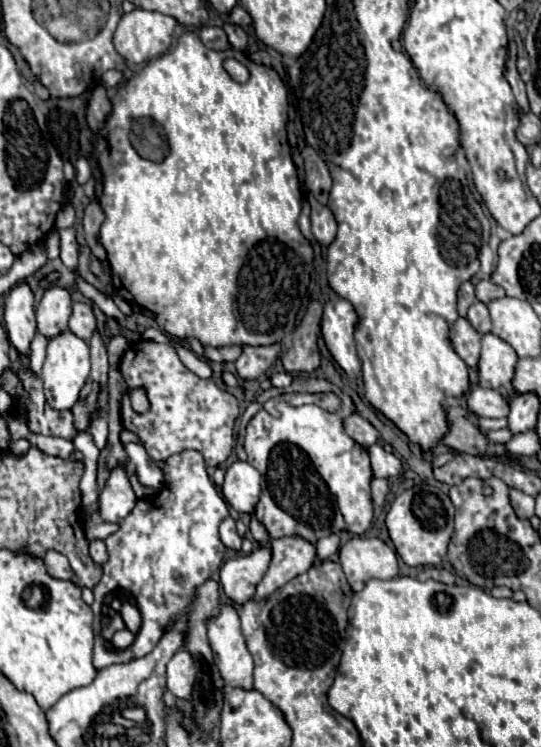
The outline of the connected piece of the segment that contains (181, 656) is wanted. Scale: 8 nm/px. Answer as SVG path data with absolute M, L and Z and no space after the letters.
M177 651L167 663L167 689L181 699L189 699L195 683L195 661L189 651Z

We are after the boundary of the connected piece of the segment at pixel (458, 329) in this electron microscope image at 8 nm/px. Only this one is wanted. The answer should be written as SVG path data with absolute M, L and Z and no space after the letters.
M459 319L451 329L451 341L457 355L473 369L477 369L481 353L481 335L469 325L467 319Z

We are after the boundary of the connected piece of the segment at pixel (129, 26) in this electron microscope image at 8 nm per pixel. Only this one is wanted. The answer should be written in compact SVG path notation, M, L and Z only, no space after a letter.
M133 9L125 13L115 29L113 43L127 63L145 63L163 55L173 39L177 21L169 15Z

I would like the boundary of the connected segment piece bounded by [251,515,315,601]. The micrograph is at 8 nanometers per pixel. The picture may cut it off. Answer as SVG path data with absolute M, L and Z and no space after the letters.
M251 515L251 533L261 545L267 545L271 549L269 569L263 575L261 583L257 585L257 591L253 595L255 601L269 597L287 581L305 573L315 561L315 545L309 545L309 541L301 541L301 537L271 539L265 527L253 515Z

